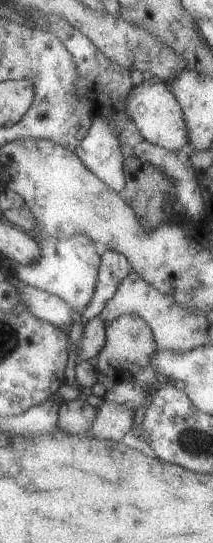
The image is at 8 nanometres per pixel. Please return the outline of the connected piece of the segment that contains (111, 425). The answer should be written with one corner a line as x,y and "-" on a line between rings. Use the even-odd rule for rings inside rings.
101,401
96,407
96,418
90,426
90,436
120,443
122,436
130,430
133,422
133,411
124,405

